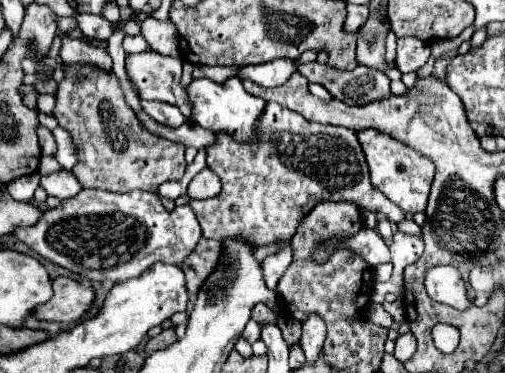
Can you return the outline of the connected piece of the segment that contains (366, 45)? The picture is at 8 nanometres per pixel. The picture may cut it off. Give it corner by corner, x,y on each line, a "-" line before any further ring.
370,16
368,22
360,28
358,36
358,62
364,66
378,68
390,76
390,80
400,80
402,72
398,68
386,68
384,66
384,26
378,18

